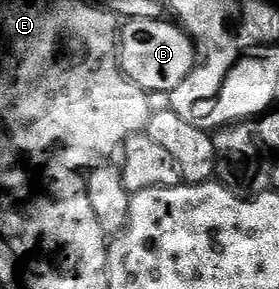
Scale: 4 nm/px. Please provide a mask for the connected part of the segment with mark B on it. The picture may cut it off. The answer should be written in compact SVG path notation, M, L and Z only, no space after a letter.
M131 19L118 37L118 63L141 91L174 91L196 66L196 44L177 22L160 19Z

